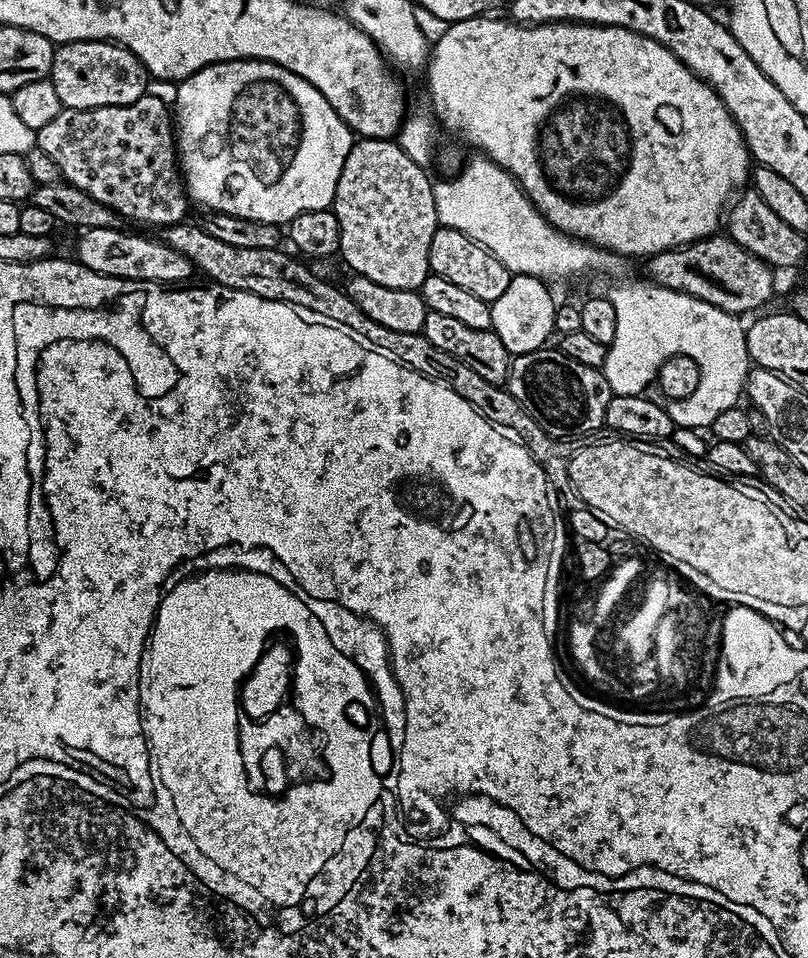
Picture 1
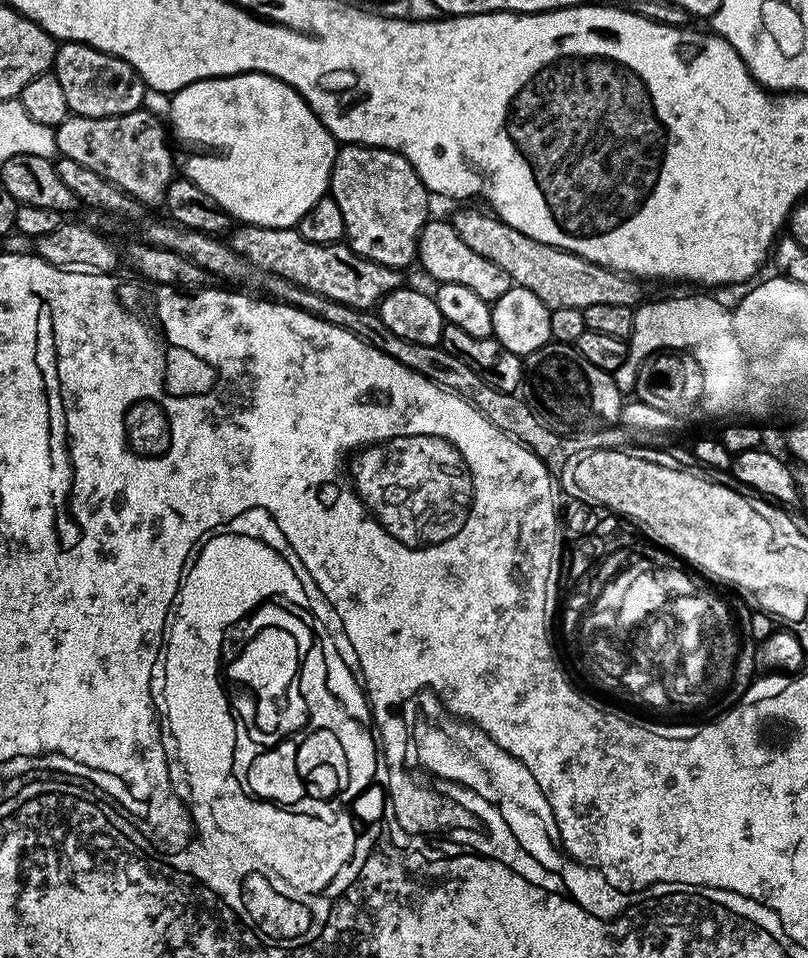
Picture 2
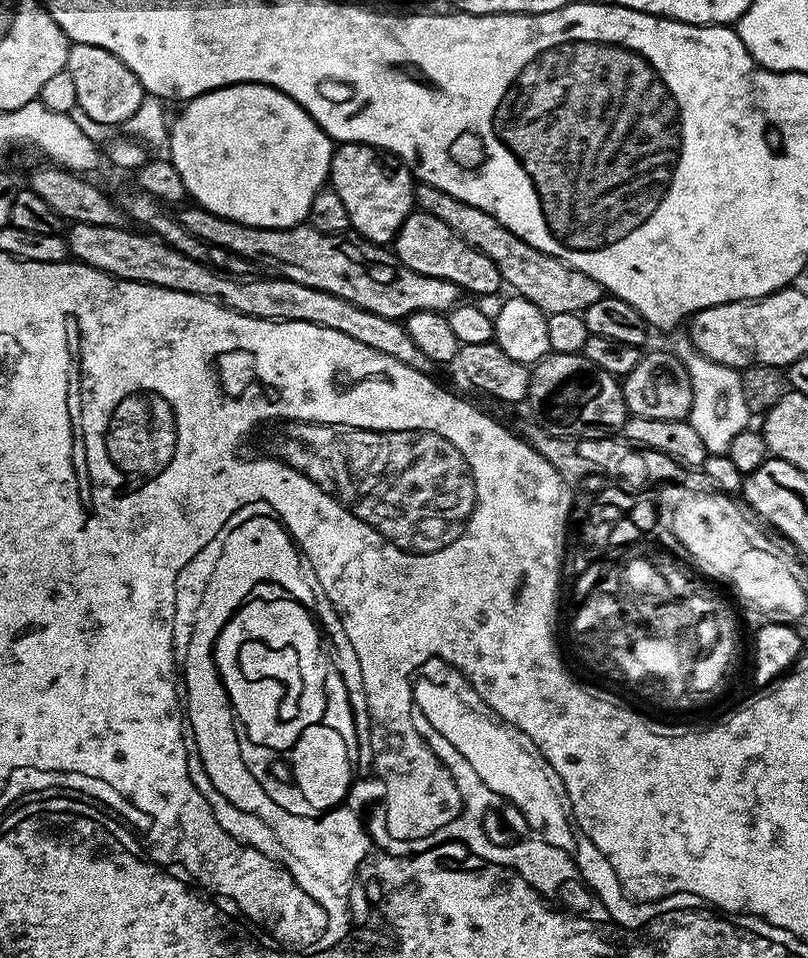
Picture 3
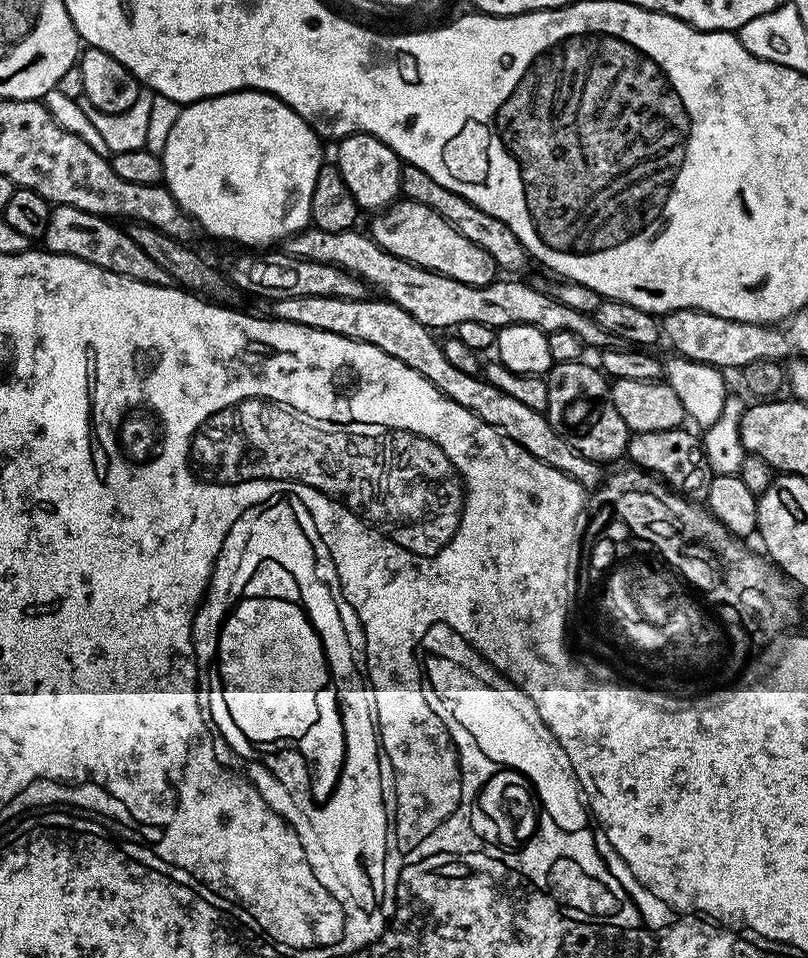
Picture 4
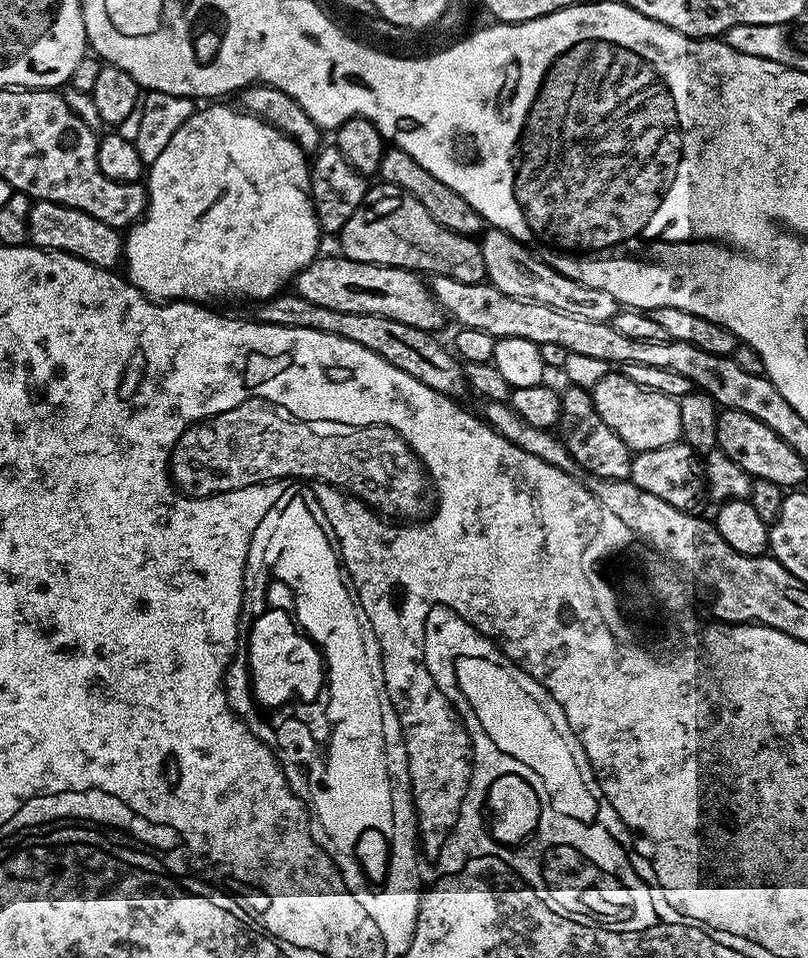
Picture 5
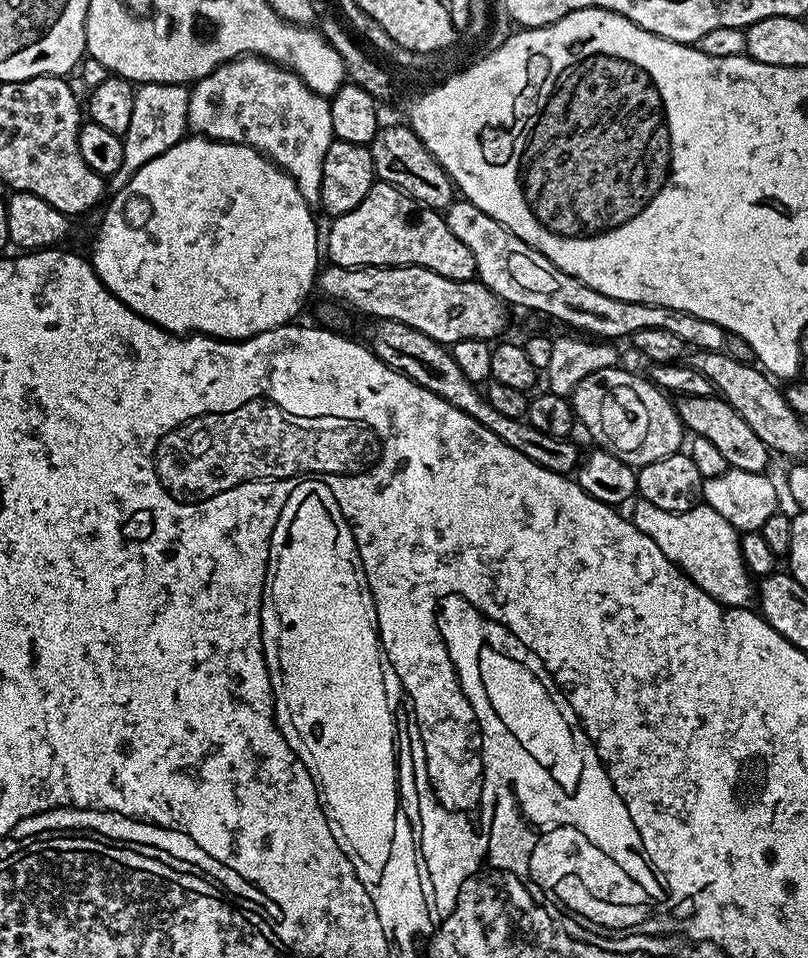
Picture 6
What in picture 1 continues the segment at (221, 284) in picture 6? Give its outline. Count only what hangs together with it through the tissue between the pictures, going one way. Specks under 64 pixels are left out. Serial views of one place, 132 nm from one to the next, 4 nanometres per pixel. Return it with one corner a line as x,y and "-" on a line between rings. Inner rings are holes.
227,60
221,64
208,64
193,76
179,81
178,85
177,98
174,103
174,131
178,159
186,191
195,203
197,200
201,204
201,209
225,212
238,218
250,218
284,226
306,210
322,210
332,207
334,190
338,186
338,178
342,174
346,154
350,154
352,149
354,133
346,122
342,122
342,118
338,118
334,106
330,106
330,102
326,102
326,98
317,88
310,86
310,82
306,82
306,78
298,78
298,74
269,60

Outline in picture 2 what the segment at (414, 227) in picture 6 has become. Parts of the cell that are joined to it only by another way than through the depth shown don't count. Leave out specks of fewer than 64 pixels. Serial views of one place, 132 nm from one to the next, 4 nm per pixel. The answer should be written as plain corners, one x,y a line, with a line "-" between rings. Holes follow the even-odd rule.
429,219
428,223
424,225
424,229
420,231
420,241
416,244
416,255
418,264
424,267
425,274
433,276
436,282
470,286
470,290
474,290
474,294
478,294
478,298
489,302
502,298
502,294
506,294
506,290
510,290
514,286
510,274
506,274
506,270
502,270
502,266
490,262
490,258
482,258
482,254
474,254
474,250
470,250
470,246
466,246
466,242
462,242
462,238
458,238
454,226
447,219

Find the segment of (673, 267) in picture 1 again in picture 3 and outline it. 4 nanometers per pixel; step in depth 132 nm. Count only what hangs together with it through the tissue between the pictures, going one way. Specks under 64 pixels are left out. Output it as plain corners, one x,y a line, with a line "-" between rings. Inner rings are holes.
417,183
414,188
414,204
417,209
426,214
434,214
441,222
446,222
454,234
458,234
470,246
474,246
494,266
498,266
500,279
508,284
517,296
523,296
525,300
534,302
546,314
570,314
586,310
598,302
598,298
606,295
604,288
594,282
586,274
574,270
566,262
530,246
518,234
514,234
494,214
486,214
486,210
478,210
478,206
470,206
470,202
462,202
462,198
454,198
454,194
446,194
446,190
438,190
433,184

